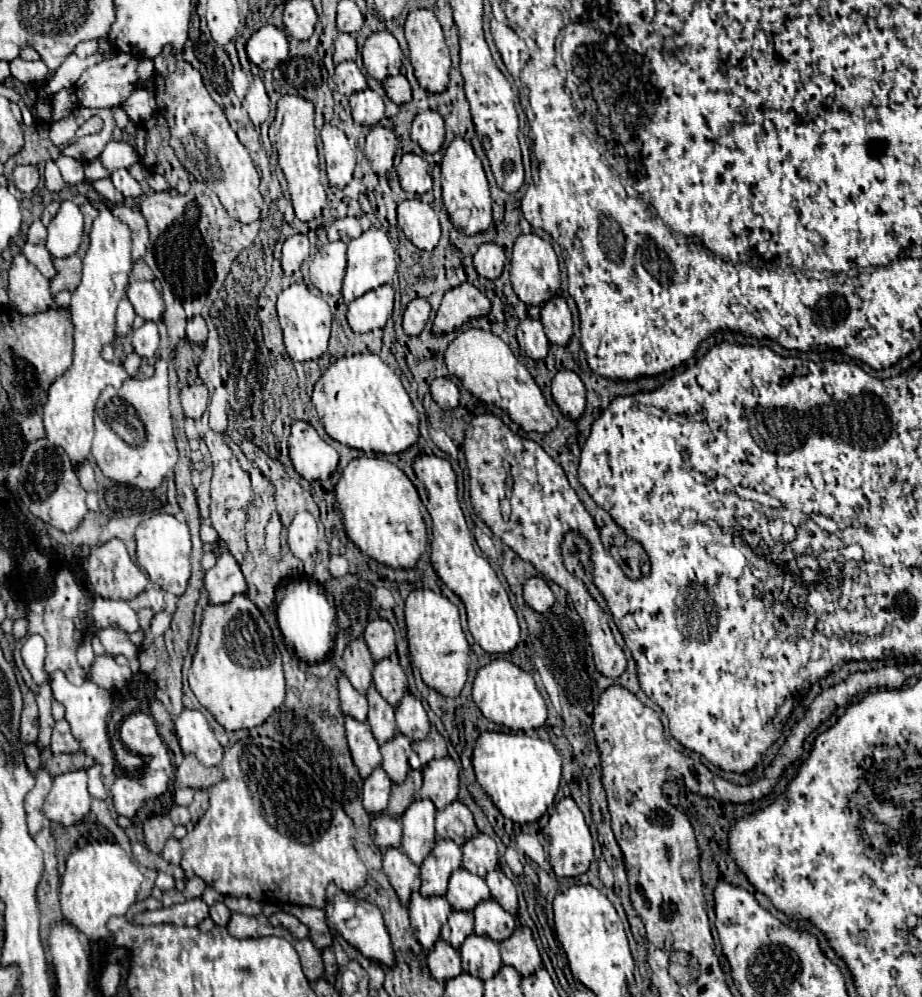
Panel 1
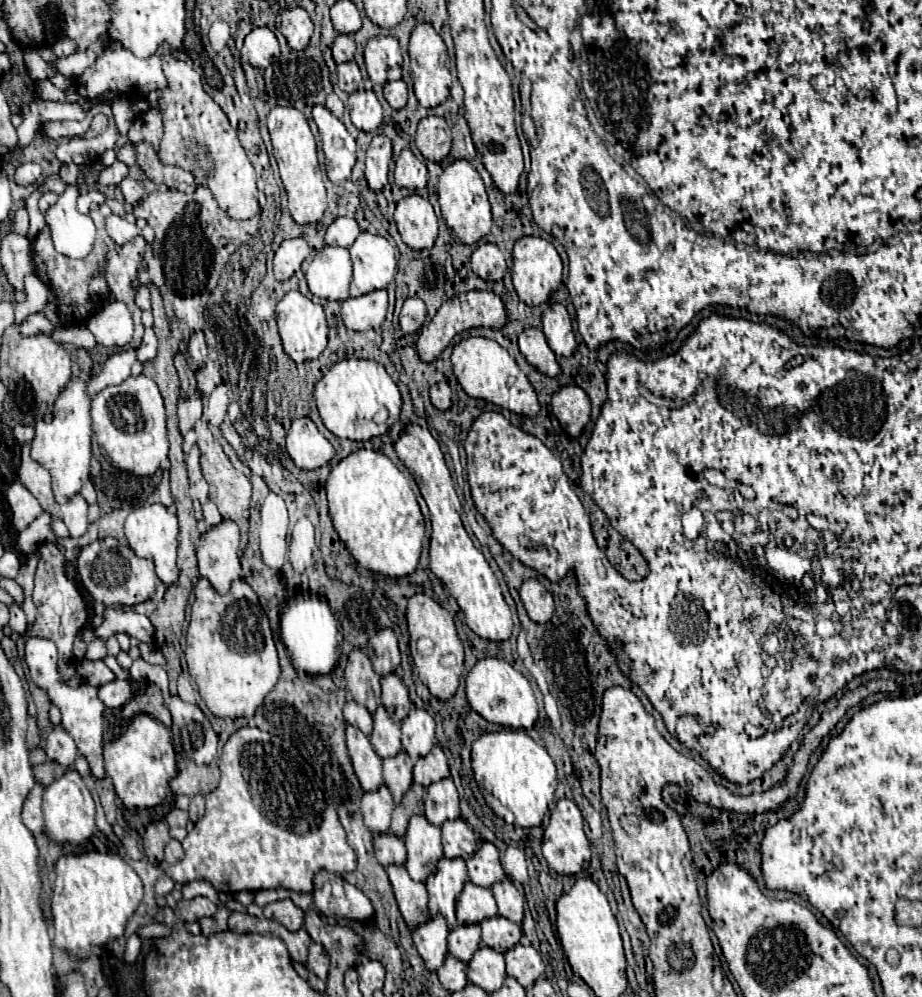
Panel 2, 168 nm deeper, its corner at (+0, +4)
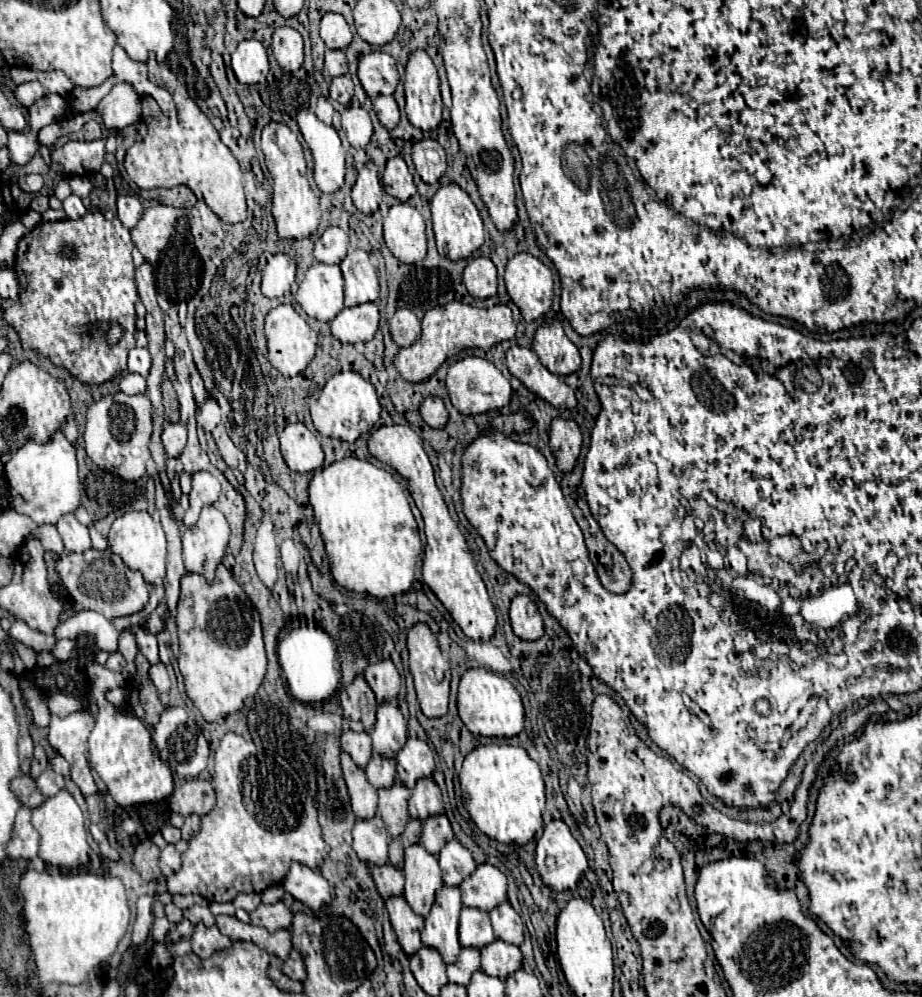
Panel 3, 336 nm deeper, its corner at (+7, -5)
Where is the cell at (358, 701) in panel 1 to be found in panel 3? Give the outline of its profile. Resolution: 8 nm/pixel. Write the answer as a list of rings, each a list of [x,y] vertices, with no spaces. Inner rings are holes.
[[[345,730],[341,734],[341,748],[353,758],[353,762],[357,762],[357,766],[361,766],[361,770],[365,770],[373,750],[371,750],[371,738],[367,732],[351,732]]]

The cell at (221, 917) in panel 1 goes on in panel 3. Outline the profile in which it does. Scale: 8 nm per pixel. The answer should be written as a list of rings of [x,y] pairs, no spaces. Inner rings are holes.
[[[201,922],[197,924],[197,928],[195,928],[193,936],[191,936],[191,950],[193,950],[199,958],[209,958],[209,956],[215,954],[217,950],[225,950],[225,948],[229,948],[231,944],[233,944],[233,942],[231,942],[227,936],[223,936],[217,926],[207,928],[207,926],[203,926]]]

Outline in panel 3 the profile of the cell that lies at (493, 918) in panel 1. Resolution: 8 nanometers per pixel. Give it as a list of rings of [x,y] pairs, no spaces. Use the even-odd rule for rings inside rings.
[[[495,940],[493,944],[481,948],[481,970],[485,974],[505,980],[513,970],[519,970],[523,966],[523,954],[517,946]]]

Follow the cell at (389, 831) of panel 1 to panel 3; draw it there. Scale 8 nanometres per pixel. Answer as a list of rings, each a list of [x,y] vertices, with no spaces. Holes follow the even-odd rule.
[[[391,864],[371,866],[371,876],[373,876],[377,892],[381,894],[383,900],[403,894],[403,884],[405,884],[403,872],[397,870],[395,866],[391,866]]]

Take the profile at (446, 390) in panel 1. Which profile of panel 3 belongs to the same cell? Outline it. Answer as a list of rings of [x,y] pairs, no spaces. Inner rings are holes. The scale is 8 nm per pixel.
[[[435,396],[425,398],[421,408],[419,408],[419,412],[421,412],[425,424],[429,424],[431,428],[443,428],[447,424],[447,418],[449,418],[443,400],[435,398]]]

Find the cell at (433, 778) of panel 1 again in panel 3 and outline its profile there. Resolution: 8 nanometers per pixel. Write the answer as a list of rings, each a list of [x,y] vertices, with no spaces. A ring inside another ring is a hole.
[[[445,814],[427,818],[423,822],[421,844],[425,846],[425,850],[429,850],[429,854],[437,856],[441,852],[441,846],[445,846],[445,842],[449,842],[449,840],[453,840],[453,830],[451,830],[451,824]]]

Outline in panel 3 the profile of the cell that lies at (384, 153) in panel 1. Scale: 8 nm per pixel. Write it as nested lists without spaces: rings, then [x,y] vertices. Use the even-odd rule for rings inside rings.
[[[367,162],[359,170],[359,178],[353,184],[351,200],[357,206],[357,210],[361,210],[363,214],[373,214],[379,208],[381,196],[383,196],[383,186],[379,182],[377,168],[375,168],[373,162]]]

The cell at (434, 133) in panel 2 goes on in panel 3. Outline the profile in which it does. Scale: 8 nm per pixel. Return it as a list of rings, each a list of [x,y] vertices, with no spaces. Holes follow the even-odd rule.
[[[421,140],[413,146],[413,164],[425,184],[435,184],[445,174],[445,152],[435,140]]]

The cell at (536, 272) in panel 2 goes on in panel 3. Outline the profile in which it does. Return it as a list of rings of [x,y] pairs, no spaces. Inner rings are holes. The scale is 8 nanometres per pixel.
[[[525,252],[513,256],[505,270],[505,284],[527,322],[537,320],[551,308],[553,274],[535,256]]]

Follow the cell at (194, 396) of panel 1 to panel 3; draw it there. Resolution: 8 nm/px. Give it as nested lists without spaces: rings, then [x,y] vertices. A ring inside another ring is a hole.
[[[177,422],[177,424],[165,424],[163,428],[163,434],[161,434],[161,442],[163,442],[163,448],[167,452],[169,458],[179,458],[185,444],[187,444],[187,428],[185,424]]]

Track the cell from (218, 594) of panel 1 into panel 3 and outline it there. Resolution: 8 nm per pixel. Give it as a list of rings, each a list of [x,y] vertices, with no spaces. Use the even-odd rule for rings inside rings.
[[[203,506],[197,524],[183,528],[183,562],[187,572],[199,572],[213,582],[215,568],[225,558],[229,542],[229,526],[215,506]]]

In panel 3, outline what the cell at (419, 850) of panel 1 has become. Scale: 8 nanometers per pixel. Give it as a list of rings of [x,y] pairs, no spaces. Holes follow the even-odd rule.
[[[413,844],[405,850],[405,900],[419,916],[427,916],[437,890],[443,886],[441,868],[437,856],[429,854],[421,844]]]

